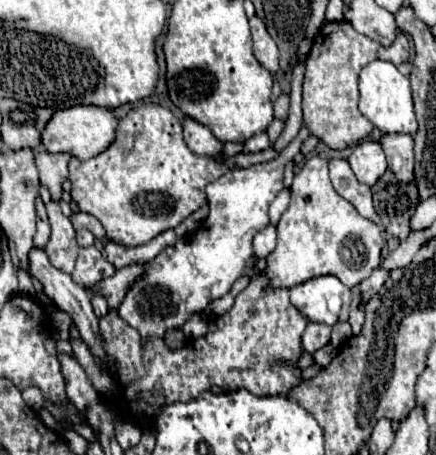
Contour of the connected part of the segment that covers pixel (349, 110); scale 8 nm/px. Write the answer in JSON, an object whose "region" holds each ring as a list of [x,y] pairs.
{"region":[[[343,20],[343,22],[323,24],[313,40],[303,82],[303,124],[309,126],[313,136],[323,140],[333,150],[355,146],[365,138],[369,138],[373,132],[373,124],[357,110],[357,100],[359,100],[357,78],[361,68],[373,62],[375,58],[387,60],[395,66],[407,62],[409,58],[407,36],[399,34],[389,48],[383,48],[375,40],[353,30],[353,26],[349,26],[349,22]]]}

